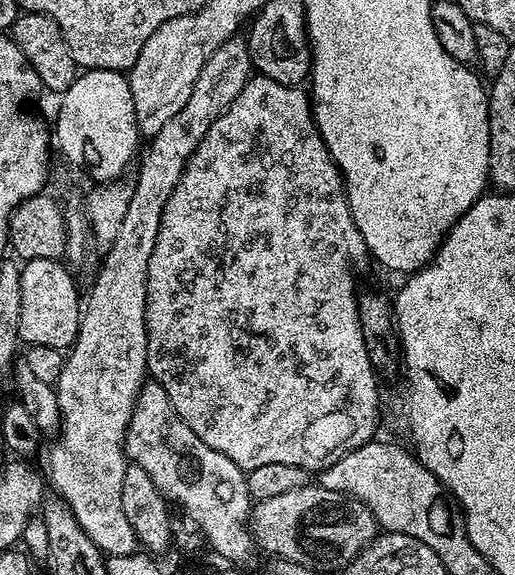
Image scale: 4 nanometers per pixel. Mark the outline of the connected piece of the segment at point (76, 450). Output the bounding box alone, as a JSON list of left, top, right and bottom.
[49,35,253,557]

